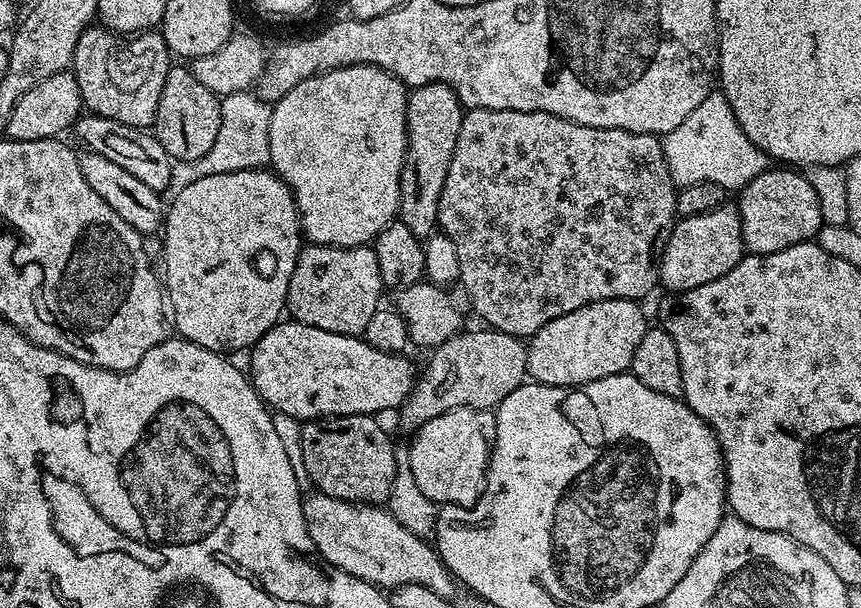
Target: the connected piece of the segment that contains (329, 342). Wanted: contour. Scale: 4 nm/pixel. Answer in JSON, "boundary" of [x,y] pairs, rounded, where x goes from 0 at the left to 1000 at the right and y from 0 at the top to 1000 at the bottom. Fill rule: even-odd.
{"boundary":[[[338,523],[321,531],[312,546],[304,549],[302,561],[293,567],[290,584],[290,623],[303,658],[317,679],[339,683],[350,694],[382,684],[431,684],[443,681],[449,671],[463,673],[485,623],[485,605],[473,592],[473,584],[434,576],[434,569],[417,553],[369,543],[369,536],[355,536]]]}

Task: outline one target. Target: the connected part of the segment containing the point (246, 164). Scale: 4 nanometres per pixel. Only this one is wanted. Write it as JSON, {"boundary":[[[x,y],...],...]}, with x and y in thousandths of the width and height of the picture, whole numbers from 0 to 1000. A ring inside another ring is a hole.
{"boundary":[[[296,150],[273,151],[256,166],[258,207],[249,225],[249,240],[225,265],[228,289],[244,286],[272,286],[276,280],[307,276],[314,260],[314,194],[316,171],[305,164]]]}

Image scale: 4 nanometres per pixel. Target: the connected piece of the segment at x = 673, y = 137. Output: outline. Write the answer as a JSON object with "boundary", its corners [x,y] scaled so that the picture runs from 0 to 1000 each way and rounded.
{"boundary":[[[835,148],[815,161],[801,194],[797,194],[792,207],[775,217],[769,235],[774,273],[780,298],[790,309],[806,299],[834,299],[834,306],[843,313],[858,313],[894,275],[894,258],[866,227],[862,207],[857,207],[857,194],[852,194],[852,181],[848,181],[848,168],[843,168],[841,153]]]}

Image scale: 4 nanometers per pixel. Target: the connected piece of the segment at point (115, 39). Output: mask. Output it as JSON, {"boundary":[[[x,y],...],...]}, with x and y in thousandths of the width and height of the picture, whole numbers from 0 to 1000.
{"boundary":[[[120,43],[101,46],[93,58],[81,107],[88,122],[98,178],[106,189],[168,214],[180,206],[184,161],[188,161],[188,141],[193,141],[196,110],[197,87],[185,51],[141,56]]]}

